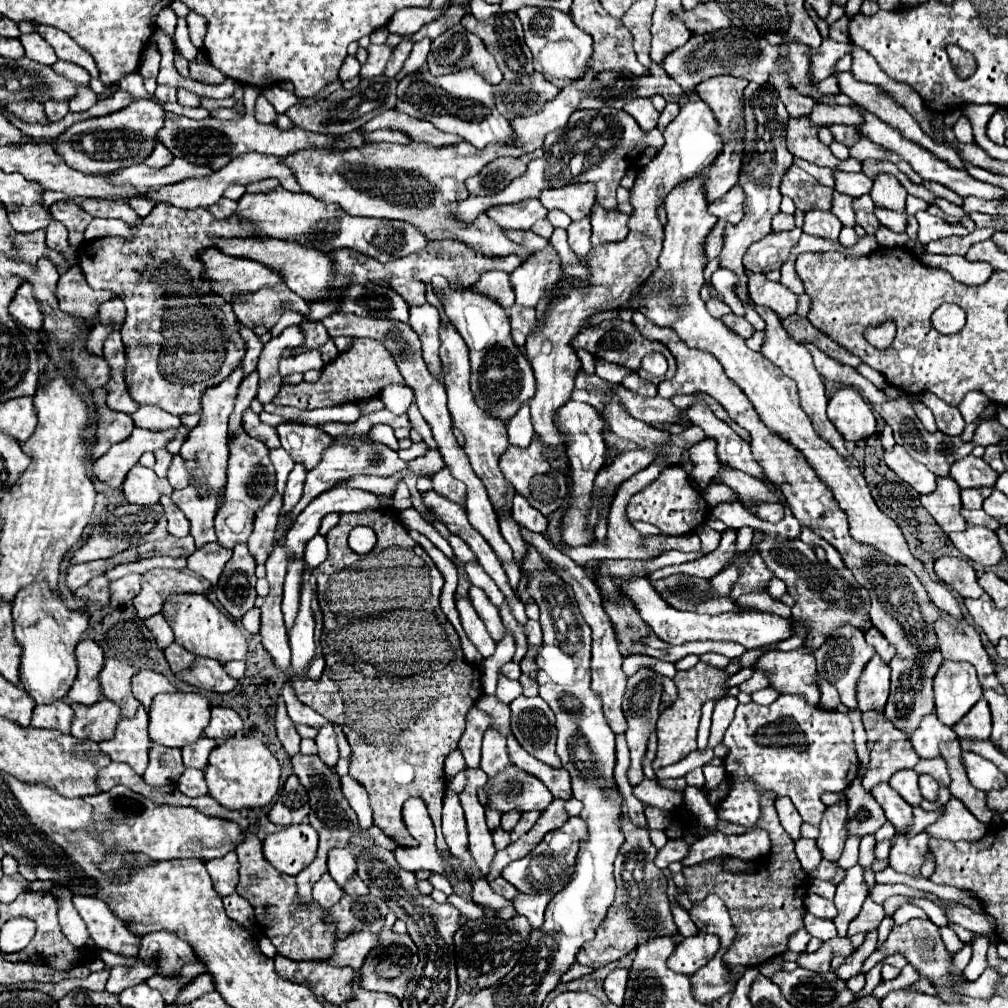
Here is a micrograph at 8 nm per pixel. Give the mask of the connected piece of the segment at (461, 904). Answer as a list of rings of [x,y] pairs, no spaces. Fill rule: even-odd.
[[[458,894],[448,896],[448,902],[450,902],[450,904],[454,904],[456,908],[460,908],[460,912],[462,912],[466,918],[470,918],[470,920],[484,918],[484,910],[482,910],[478,904],[474,904],[474,902],[470,902],[470,900],[466,900],[466,898],[462,898],[462,896],[458,896]]]

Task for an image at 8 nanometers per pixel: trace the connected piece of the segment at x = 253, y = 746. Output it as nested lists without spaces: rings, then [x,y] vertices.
[[[236,736],[214,748],[208,766],[204,770],[208,794],[228,810],[264,808],[270,804],[280,788],[280,764],[274,754],[258,740],[250,736]]]

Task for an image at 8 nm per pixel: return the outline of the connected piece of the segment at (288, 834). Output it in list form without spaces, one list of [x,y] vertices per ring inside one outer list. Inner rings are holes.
[[[298,824],[266,836],[264,858],[282,874],[296,876],[316,856],[318,834],[310,824]]]

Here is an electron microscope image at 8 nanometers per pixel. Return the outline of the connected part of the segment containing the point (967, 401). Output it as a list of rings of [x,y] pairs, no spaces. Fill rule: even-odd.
[[[968,392],[962,400],[962,404],[958,406],[964,422],[968,422],[968,424],[974,422],[980,416],[982,408],[986,408],[986,404],[990,404],[990,400],[982,392]]]

